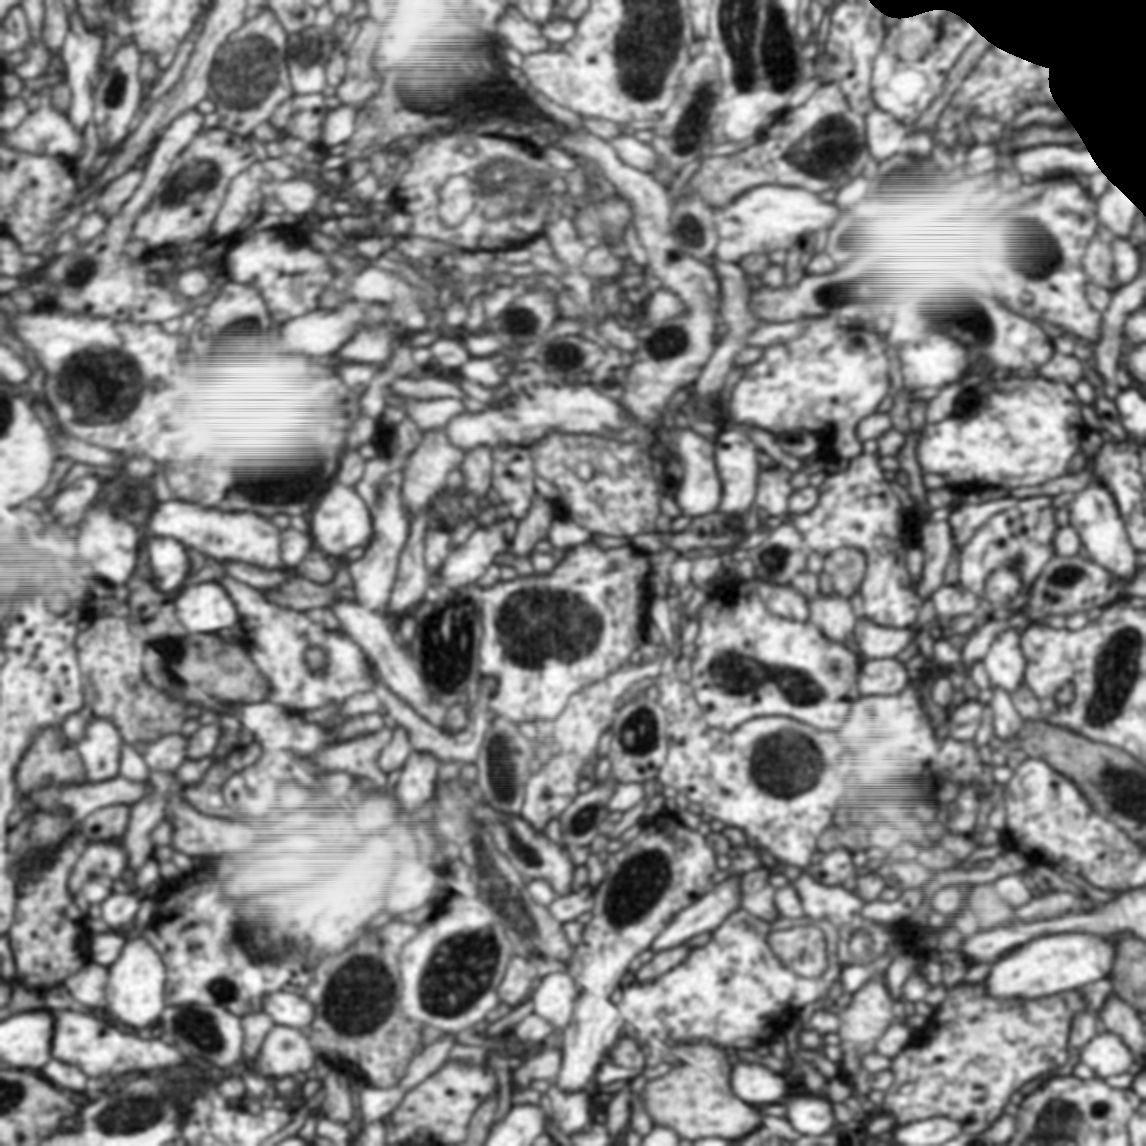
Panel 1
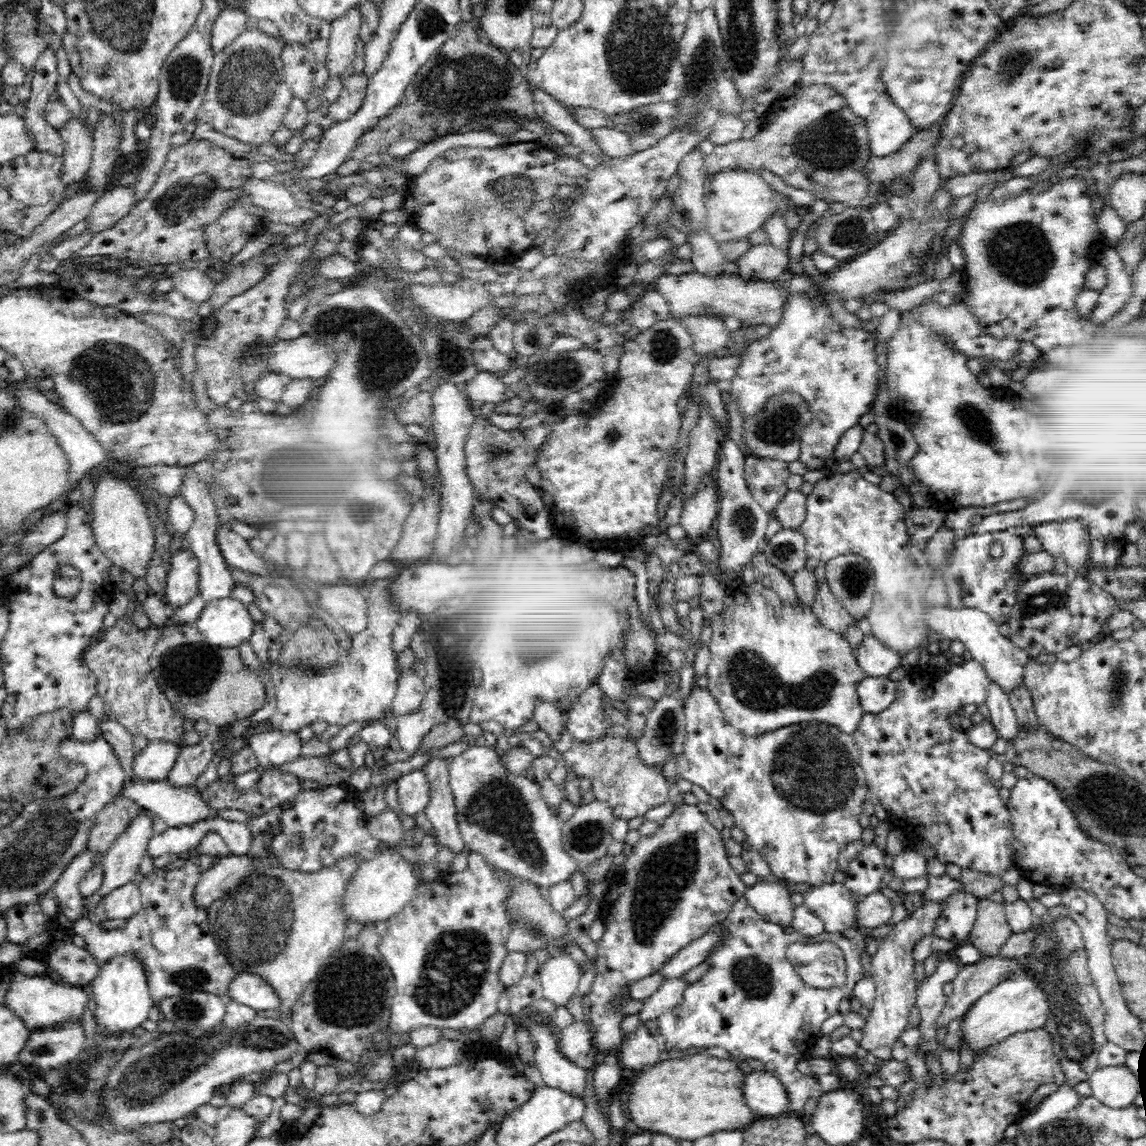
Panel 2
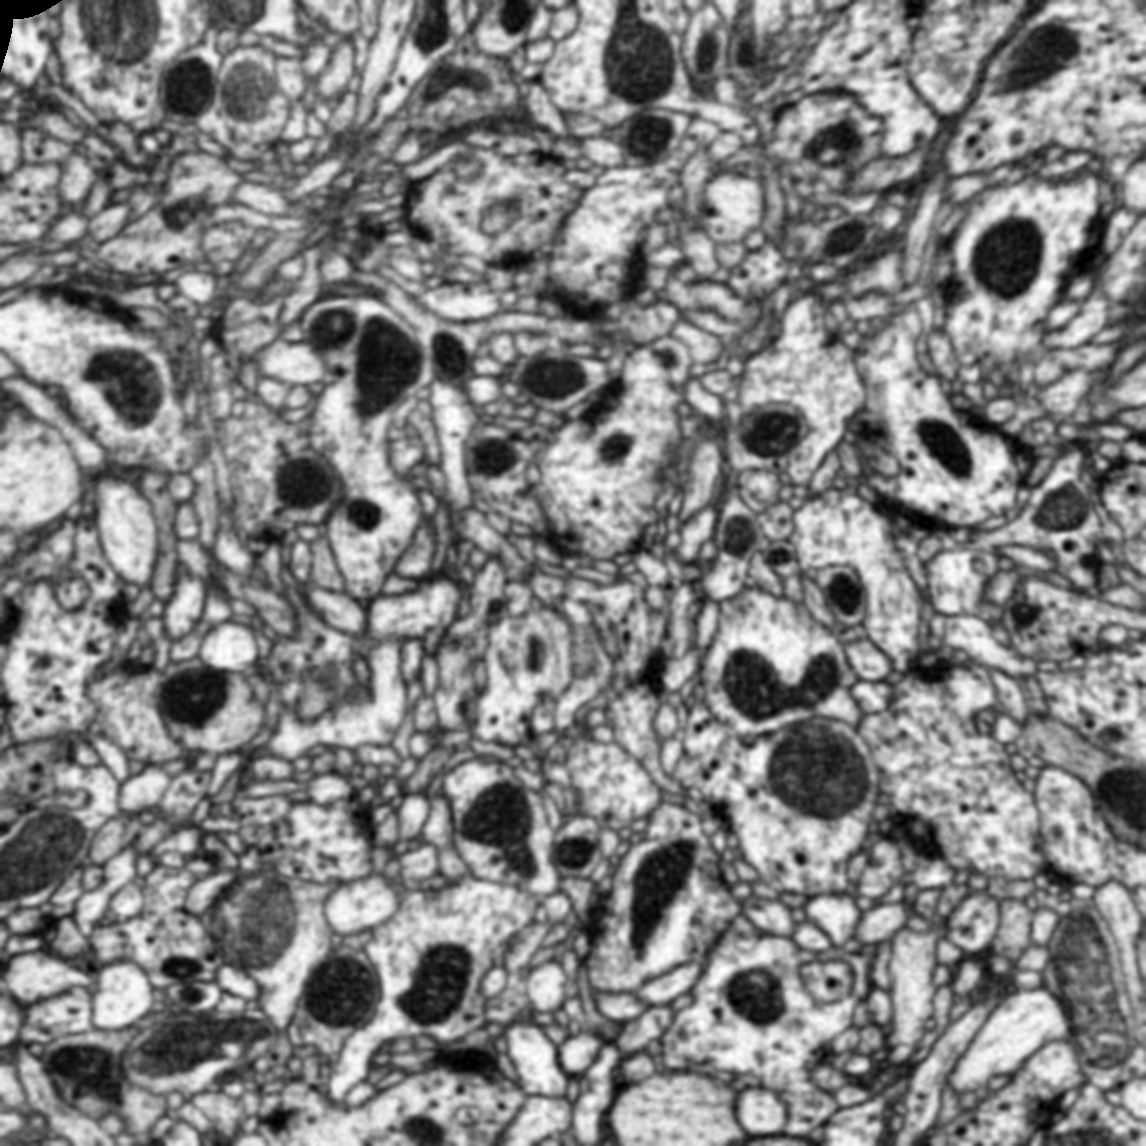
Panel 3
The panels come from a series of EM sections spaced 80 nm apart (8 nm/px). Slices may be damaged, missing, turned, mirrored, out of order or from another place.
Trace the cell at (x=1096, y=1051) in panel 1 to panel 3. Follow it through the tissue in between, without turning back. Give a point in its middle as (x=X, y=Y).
(x=1145, y=1098)

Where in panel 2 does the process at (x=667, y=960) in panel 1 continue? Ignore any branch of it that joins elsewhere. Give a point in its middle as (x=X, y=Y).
(x=669, y=995)

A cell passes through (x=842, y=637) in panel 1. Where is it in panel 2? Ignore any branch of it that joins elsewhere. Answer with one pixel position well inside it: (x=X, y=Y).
(x=831, y=613)

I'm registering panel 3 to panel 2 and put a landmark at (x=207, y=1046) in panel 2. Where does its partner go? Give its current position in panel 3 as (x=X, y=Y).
(x=206, y=1031)

